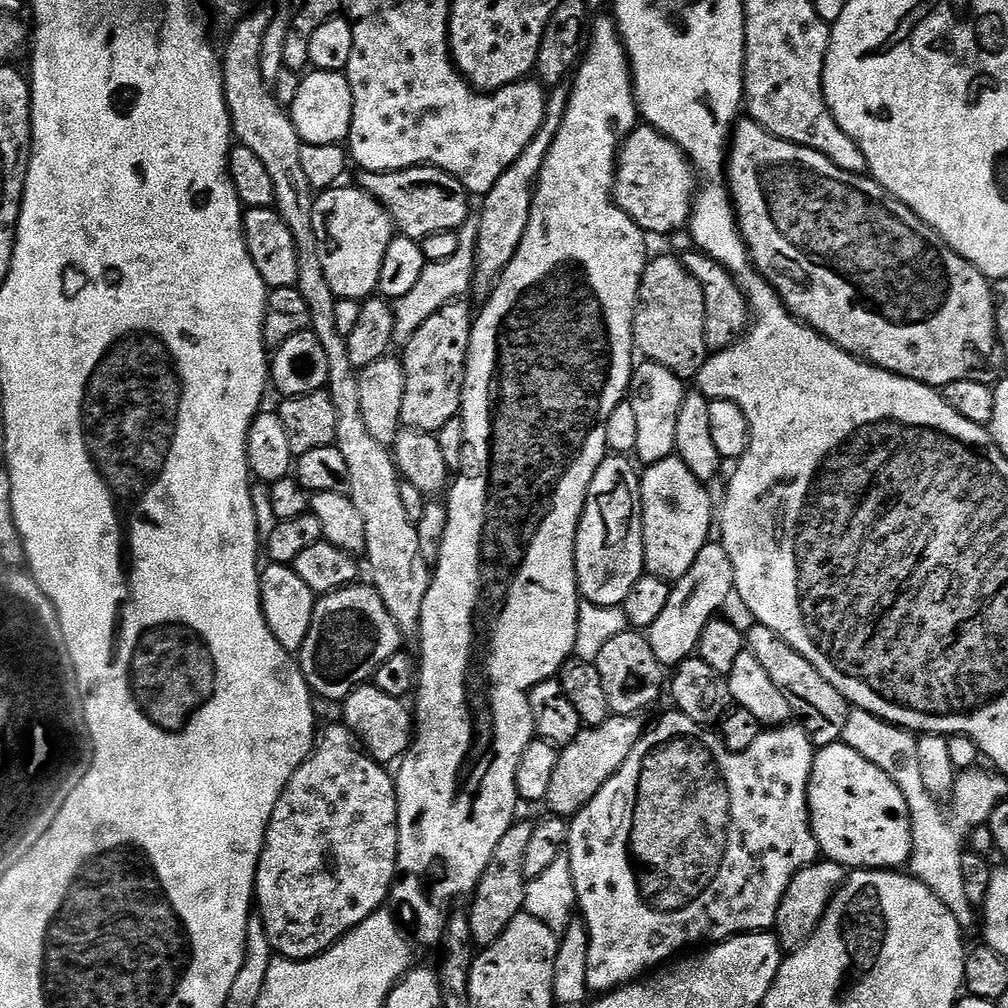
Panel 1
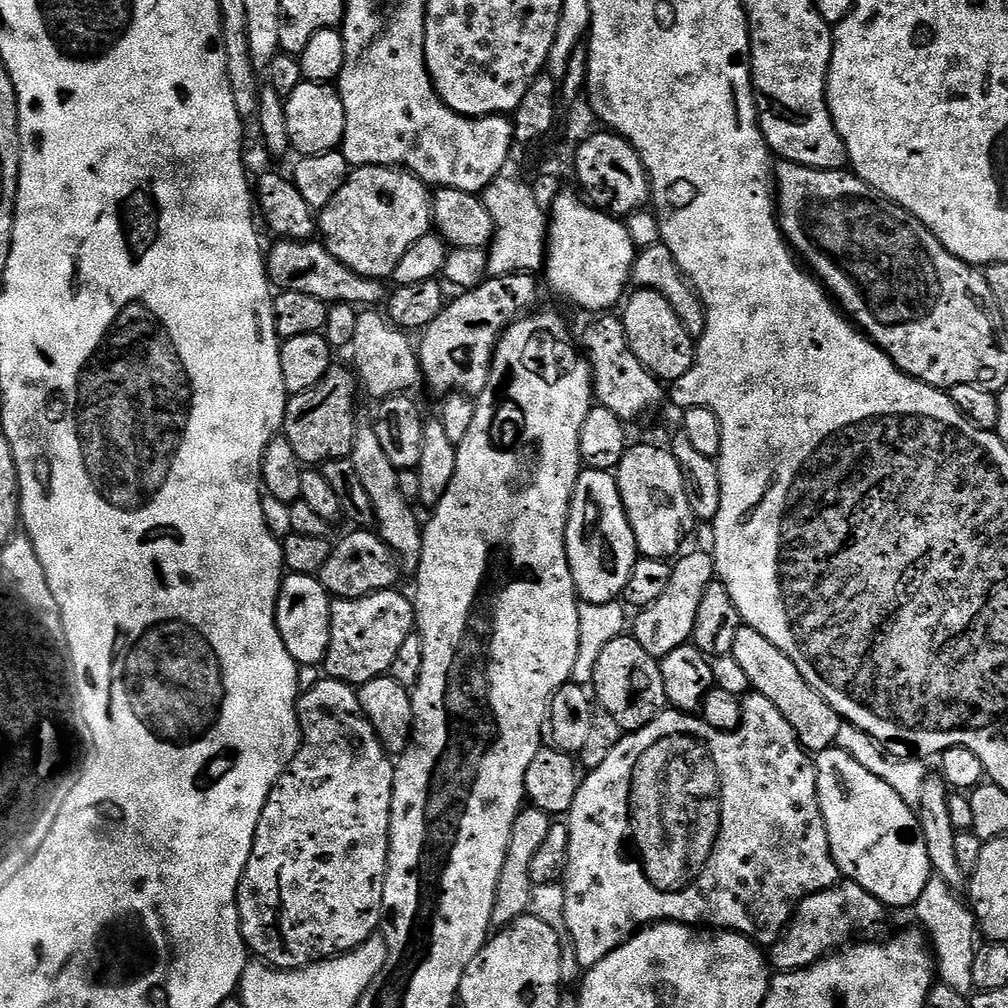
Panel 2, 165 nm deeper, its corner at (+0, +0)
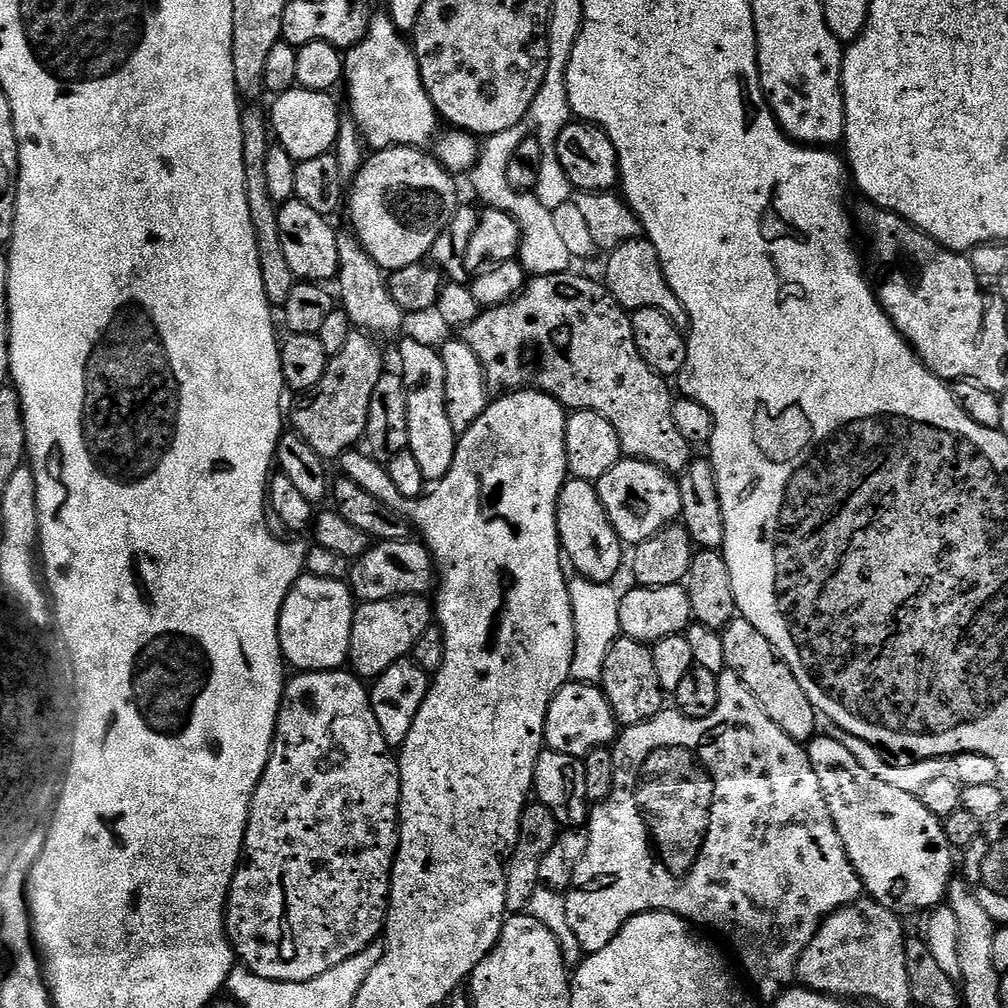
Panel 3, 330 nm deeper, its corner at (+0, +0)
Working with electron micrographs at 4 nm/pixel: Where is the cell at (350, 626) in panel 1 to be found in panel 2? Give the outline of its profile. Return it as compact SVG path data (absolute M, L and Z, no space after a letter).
M387 588L357 600L332 600L330 644L324 655L323 675L329 680L359 686L390 670L390 662L398 654L402 642L413 635L416 626L416 609L400 590Z

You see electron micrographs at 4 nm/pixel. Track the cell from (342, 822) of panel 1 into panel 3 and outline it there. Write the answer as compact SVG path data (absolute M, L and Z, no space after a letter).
M337 670L334 672L300 672L296 677L289 679L284 686L284 697L280 703L280 713L276 719L276 733L272 739L272 753L266 762L266 770L254 790L254 798L250 802L250 814L248 815L248 825L244 835L244 854L239 868L236 869L232 885L228 891L228 907L224 910L224 927L228 929L228 941L232 944L233 953L238 957L239 963L243 967L249 968L254 974L262 978L270 978L278 982L310 982L326 970L334 970L334 966L342 966L346 958L354 958L366 946L370 946L375 940L381 939L384 931L384 921L388 914L388 891L392 885L392 863L396 860L396 847L400 845L400 765L393 749L389 748L386 738L382 738L382 726L378 726L378 718L374 718L372 709L372 698L369 689L364 688L365 681L361 677L348 670Z

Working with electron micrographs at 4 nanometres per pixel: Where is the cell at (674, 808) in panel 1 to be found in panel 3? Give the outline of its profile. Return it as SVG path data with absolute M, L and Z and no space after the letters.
M724 670L719 673L719 678L720 701L714 714L695 720L678 711L665 710L645 724L624 728L619 733L612 748L614 790L610 790L610 798L589 811L586 825L588 845L578 871L574 874L574 882L565 895L566 915L575 937L588 954L602 950L602 946L606 946L620 933L627 920L633 920L643 912L672 912L688 921L689 925L701 924L704 928L713 928L740 951L740 964L756 987L755 995L761 1001L764 999L765 1002L771 1002L793 987L800 959L804 957L814 934L818 934L824 919L839 908L861 899L862 885L860 875L856 873L846 854L846 846L842 846L842 838L838 838L834 818L830 818L830 810L826 806L822 786L818 786L818 774L814 774L812 757L808 755L807 747L782 734L782 730L778 730L778 726L770 722L766 710L762 710L762 706L741 682L738 674Z

